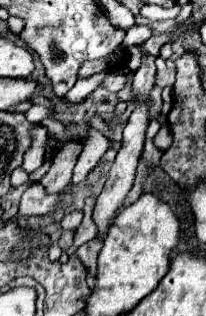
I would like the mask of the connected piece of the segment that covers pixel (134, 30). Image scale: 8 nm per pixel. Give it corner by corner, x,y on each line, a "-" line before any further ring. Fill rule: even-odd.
135,24
126,31
122,47
125,49
132,45
140,44
148,40
151,36
152,30
148,26

